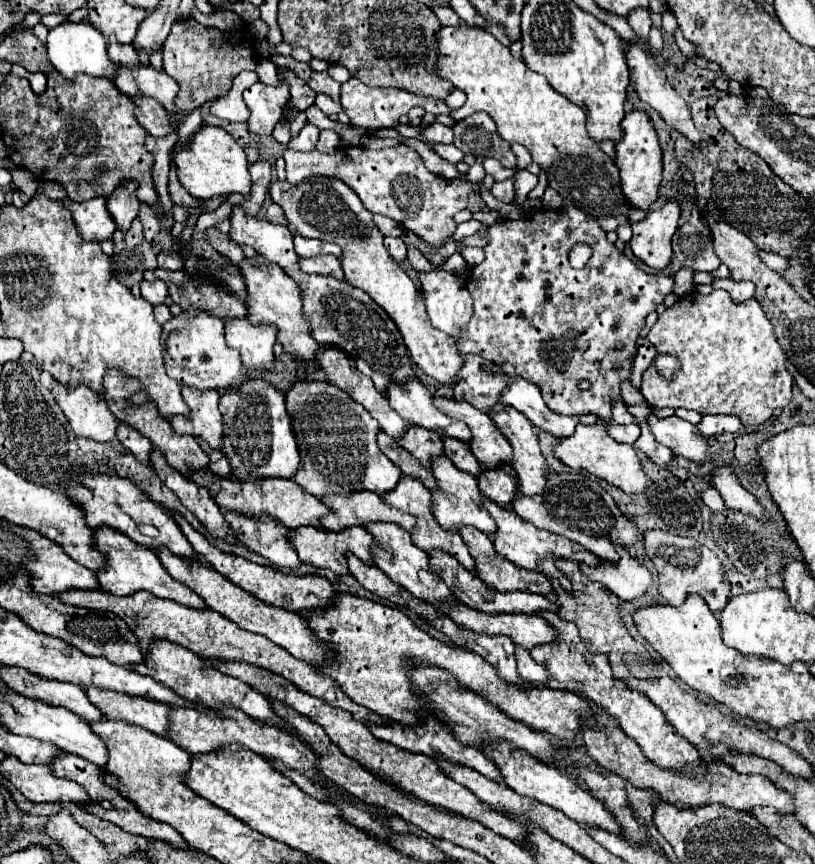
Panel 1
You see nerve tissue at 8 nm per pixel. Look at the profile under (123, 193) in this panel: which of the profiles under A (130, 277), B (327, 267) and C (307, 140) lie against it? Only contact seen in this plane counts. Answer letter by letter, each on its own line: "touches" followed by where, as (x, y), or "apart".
A: touches (130, 225)
B: apart
C: apart

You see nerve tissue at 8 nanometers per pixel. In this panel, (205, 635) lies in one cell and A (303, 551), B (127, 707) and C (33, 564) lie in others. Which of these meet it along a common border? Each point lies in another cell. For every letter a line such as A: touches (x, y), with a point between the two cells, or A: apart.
A: apart
B: apart
C: touches (77, 589)

